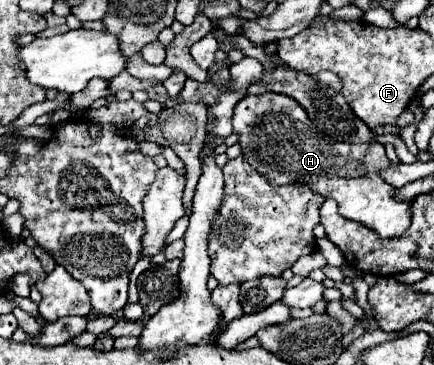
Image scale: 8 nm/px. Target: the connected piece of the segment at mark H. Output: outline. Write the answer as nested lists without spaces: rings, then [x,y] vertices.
[[[263,94],[259,98],[243,98],[233,112],[233,132],[239,136],[241,156],[249,162],[261,176],[265,176],[273,186],[285,184],[307,184],[313,192],[321,194],[323,198],[333,198],[339,206],[339,214],[347,220],[357,220],[369,228],[373,228],[381,238],[401,236],[411,224],[411,204],[397,202],[393,198],[393,188],[387,184],[379,172],[391,166],[389,158],[385,156],[383,144],[369,142],[369,144],[341,144],[333,142],[327,136],[317,134],[315,124],[303,112],[303,108],[289,96],[281,94]]]

